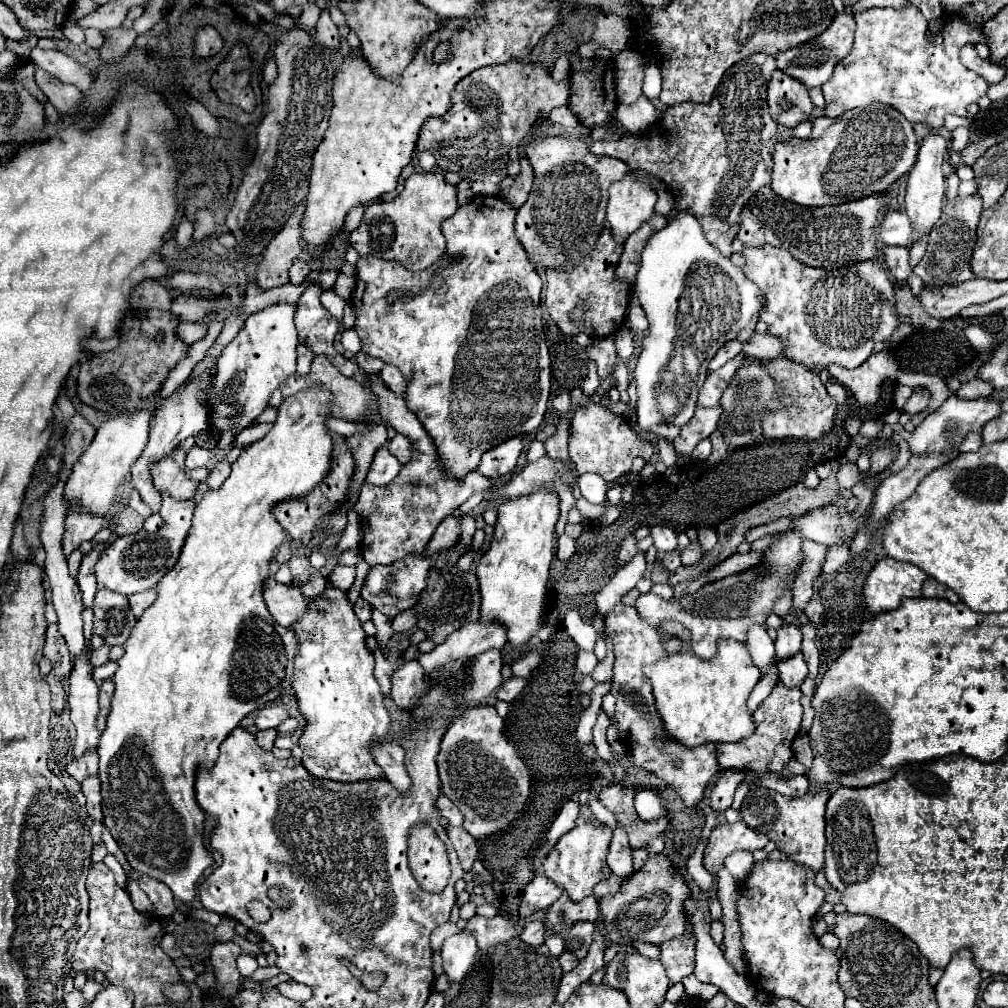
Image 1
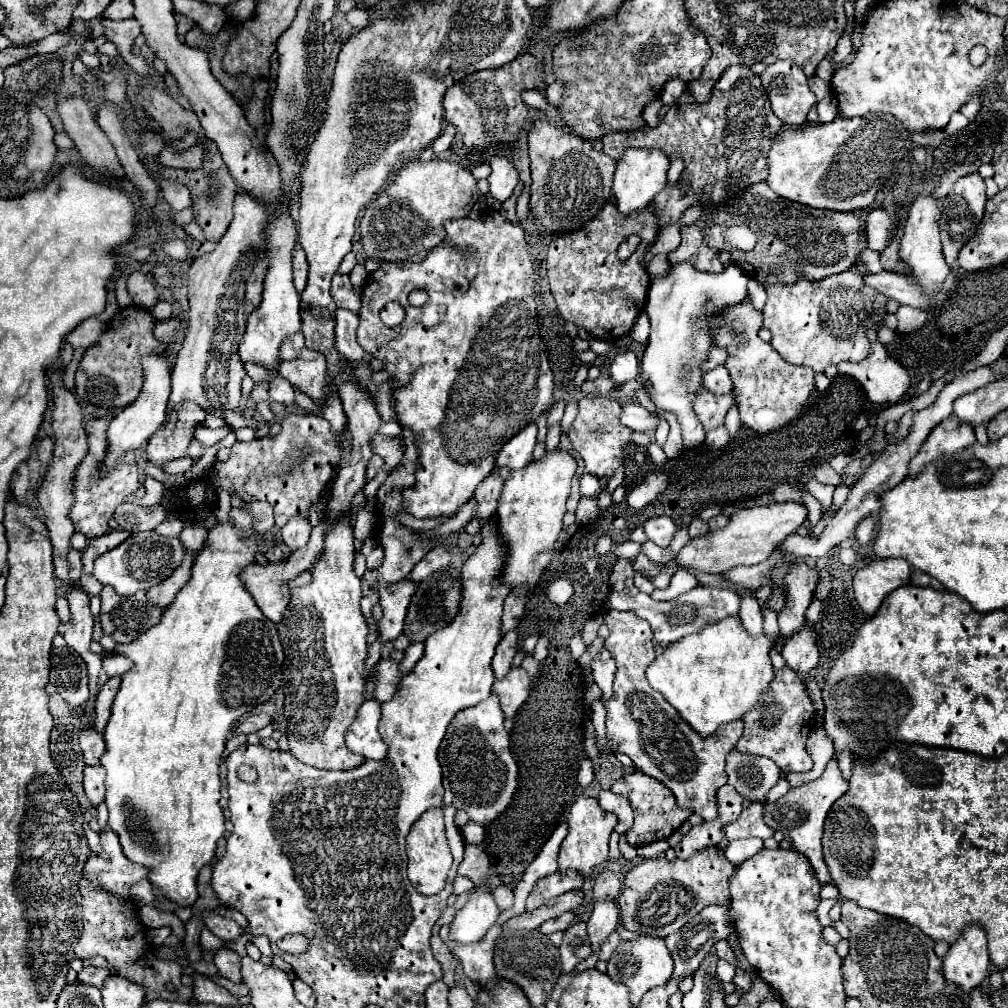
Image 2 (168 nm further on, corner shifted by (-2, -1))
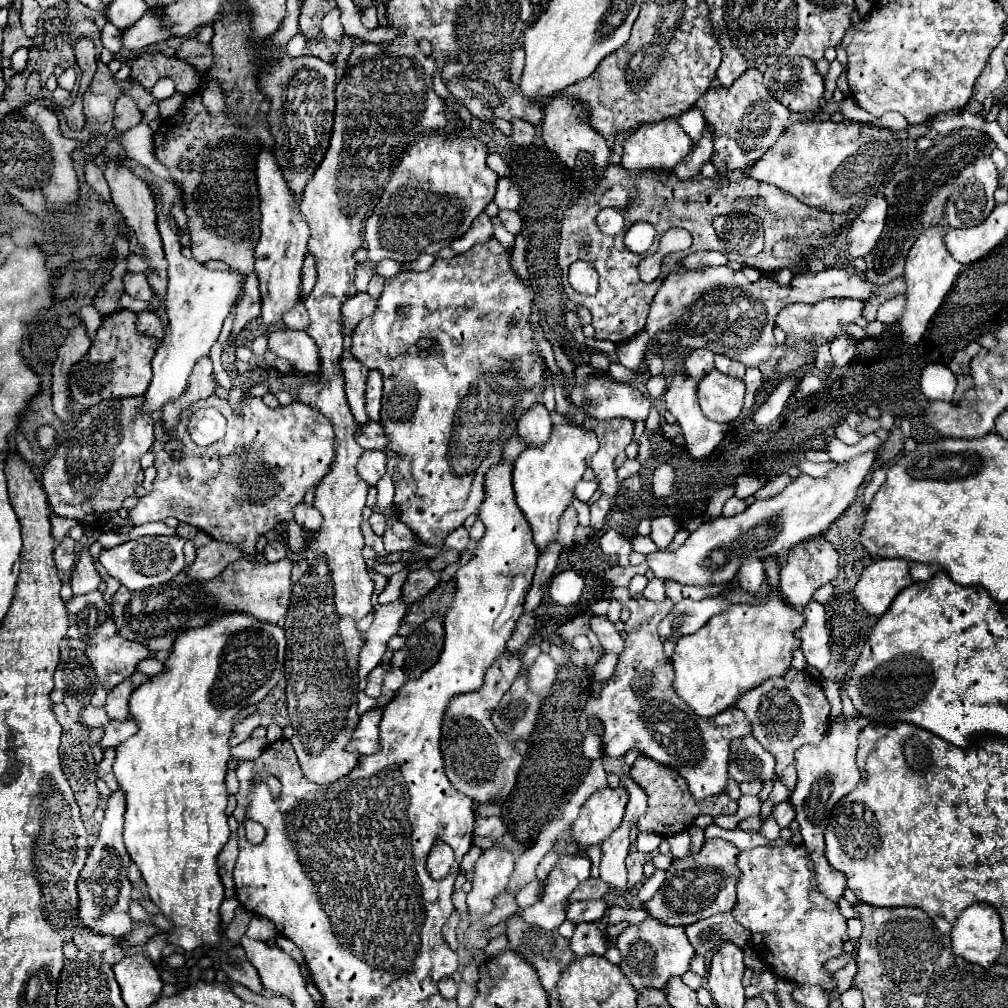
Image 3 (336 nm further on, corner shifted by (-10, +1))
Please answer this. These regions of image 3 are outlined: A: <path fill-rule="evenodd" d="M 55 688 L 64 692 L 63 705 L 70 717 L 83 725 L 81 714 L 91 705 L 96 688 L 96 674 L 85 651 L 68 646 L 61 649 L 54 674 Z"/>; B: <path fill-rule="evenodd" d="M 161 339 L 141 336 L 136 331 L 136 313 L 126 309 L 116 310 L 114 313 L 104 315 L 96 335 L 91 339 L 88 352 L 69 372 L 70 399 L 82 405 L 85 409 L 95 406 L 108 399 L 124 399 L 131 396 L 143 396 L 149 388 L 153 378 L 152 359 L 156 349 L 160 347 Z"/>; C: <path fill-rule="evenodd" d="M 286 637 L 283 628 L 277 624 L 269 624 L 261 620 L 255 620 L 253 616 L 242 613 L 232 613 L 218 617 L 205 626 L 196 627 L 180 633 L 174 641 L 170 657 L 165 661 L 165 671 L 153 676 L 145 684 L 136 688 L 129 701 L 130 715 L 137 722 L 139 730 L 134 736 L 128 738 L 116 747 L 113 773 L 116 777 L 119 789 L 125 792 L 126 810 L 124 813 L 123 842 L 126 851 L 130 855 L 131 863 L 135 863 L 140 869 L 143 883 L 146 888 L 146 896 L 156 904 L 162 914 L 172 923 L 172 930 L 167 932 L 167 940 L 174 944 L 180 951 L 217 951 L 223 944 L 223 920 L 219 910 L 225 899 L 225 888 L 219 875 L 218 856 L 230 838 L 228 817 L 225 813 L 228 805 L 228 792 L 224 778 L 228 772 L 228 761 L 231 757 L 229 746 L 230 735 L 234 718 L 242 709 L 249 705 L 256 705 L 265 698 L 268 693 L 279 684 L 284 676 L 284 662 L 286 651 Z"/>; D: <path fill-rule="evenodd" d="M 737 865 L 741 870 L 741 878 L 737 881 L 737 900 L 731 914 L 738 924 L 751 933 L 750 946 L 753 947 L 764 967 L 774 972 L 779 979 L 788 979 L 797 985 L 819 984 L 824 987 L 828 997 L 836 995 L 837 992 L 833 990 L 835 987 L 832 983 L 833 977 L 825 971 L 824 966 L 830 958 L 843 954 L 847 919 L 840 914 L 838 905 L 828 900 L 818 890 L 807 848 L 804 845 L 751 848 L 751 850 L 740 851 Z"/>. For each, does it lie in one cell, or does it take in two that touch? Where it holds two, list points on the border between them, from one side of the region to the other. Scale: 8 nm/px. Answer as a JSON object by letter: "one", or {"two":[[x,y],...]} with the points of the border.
{"A":"one","B":"one","C":"one","D":"one"}

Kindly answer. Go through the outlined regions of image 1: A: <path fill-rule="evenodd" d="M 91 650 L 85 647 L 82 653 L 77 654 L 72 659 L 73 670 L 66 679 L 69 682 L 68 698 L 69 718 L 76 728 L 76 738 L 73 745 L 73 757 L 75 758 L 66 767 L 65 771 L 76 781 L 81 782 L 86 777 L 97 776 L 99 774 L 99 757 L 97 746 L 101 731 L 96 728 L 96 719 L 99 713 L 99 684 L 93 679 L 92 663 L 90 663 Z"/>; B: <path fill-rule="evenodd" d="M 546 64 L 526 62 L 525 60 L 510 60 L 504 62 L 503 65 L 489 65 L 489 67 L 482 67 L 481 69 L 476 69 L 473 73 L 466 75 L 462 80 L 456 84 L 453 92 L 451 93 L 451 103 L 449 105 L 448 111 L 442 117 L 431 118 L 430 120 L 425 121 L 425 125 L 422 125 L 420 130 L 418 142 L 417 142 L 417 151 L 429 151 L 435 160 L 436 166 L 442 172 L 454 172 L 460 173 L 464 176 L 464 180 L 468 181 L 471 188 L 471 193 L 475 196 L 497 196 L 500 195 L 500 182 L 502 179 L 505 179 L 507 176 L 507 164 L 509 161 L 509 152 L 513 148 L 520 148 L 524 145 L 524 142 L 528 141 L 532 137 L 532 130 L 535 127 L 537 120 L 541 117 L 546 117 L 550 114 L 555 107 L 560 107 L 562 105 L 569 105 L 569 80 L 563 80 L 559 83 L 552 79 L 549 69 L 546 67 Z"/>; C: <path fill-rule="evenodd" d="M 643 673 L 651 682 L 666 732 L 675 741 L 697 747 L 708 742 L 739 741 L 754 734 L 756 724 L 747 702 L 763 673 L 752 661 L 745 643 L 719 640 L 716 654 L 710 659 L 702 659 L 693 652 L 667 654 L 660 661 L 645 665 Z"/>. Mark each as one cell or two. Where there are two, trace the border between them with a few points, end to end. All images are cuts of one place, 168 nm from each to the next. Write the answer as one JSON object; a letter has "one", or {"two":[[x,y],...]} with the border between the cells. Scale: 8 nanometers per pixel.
{"A":{"two":[[96,748],[92,747],[75,759]]},"B":"one","C":"one"}

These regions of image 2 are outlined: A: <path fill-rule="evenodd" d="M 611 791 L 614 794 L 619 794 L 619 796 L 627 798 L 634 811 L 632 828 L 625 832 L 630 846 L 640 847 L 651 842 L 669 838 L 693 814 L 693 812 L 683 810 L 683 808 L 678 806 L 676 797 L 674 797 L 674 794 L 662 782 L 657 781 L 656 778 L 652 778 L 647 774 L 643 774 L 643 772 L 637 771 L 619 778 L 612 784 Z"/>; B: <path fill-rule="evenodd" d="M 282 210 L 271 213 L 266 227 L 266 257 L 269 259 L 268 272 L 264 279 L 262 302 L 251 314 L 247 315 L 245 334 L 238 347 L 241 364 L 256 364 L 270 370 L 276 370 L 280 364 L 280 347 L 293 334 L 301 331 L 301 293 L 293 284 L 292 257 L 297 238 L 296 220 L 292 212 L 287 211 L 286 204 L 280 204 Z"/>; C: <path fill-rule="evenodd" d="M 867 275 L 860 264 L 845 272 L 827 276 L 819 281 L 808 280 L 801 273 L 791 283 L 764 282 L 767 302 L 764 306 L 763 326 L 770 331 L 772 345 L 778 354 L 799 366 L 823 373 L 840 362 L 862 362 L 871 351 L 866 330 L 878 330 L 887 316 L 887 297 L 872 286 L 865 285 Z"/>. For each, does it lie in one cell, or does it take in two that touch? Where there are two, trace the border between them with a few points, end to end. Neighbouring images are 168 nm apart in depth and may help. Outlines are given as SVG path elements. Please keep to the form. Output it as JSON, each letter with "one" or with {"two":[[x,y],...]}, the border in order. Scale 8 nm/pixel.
{"A":"one","B":"one","C":"one"}

